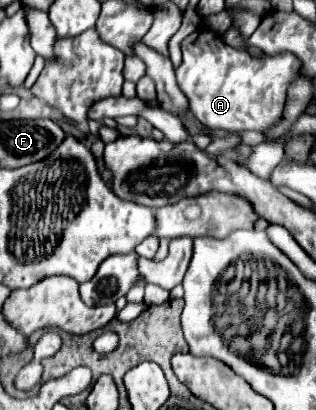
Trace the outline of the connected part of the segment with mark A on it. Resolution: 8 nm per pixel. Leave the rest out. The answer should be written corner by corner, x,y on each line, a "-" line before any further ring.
200,27
192,35
188,35
180,43
180,49
182,49
182,65
176,69
176,81
182,87
184,95
188,97
192,113
210,129
224,129
224,131
248,131
248,129
264,131
268,129
282,117
288,85
296,77
300,77
300,61
292,53
280,53
274,57
264,55
262,59
254,59
246,51
226,45
216,35
216,31
208,27

